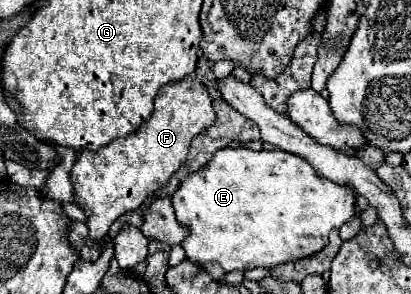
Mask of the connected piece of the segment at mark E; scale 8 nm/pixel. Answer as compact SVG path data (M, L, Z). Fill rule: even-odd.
M246 147L220 149L220 151L216 151L212 161L202 171L198 171L198 173L194 173L188 179L182 181L178 191L172 195L172 205L174 205L174 211L176 211L176 219L180 223L184 223L186 227L190 227L190 235L182 241L186 257L192 263L200 263L200 265L204 265L208 261L216 261L224 267L226 273L228 271L246 271L246 269L256 269L256 267L272 269L280 263L290 263L290 261L296 261L296 259L306 259L308 255L316 255L316 251L322 251L326 247L328 235L330 235L332 229L340 229L344 223L348 223L350 219L356 219L356 215L358 215L356 193L352 191L352 187L338 185L338 183L332 183L330 179L324 179L322 175L318 175L318 171L306 159L302 159L300 155L292 155L284 149L272 149L272 151L266 151L266 149L252 151L252 149L246 149Z

